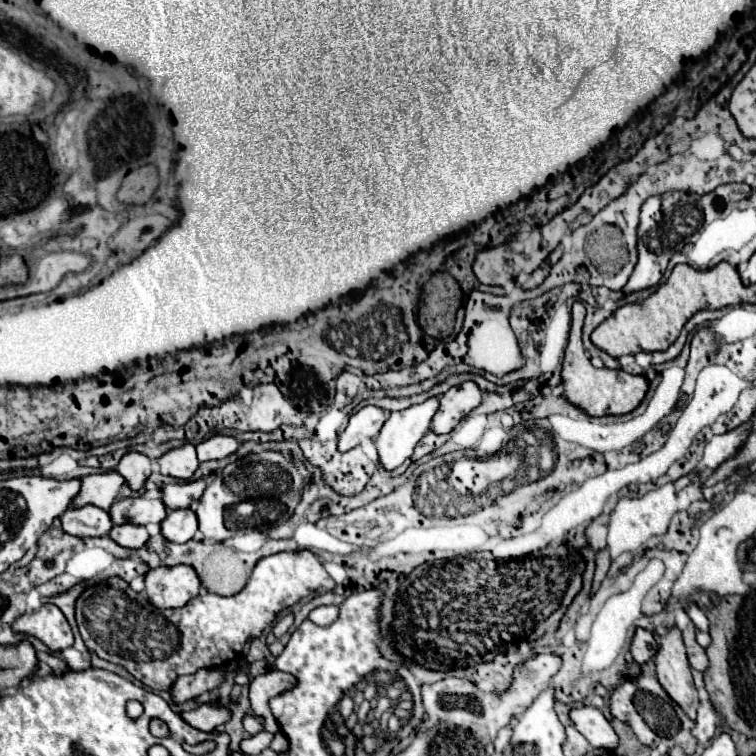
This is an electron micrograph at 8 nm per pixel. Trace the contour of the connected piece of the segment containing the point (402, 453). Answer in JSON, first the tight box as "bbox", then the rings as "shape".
{"bbox":[375,399,439,471],"shape":[[[427,399],[421,405],[395,411],[385,419],[379,435],[375,437],[377,461],[385,471],[397,469],[413,455],[415,445],[429,431],[429,423],[437,407],[439,399]]]}

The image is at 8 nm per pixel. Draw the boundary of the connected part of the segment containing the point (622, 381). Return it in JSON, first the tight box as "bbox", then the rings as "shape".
{"bbox":[561,303,647,417],"shape":[[[573,303],[571,307],[571,333],[569,333],[569,345],[565,351],[563,371],[561,371],[561,383],[563,383],[563,397],[579,407],[585,415],[591,417],[603,417],[603,415],[625,415],[633,411],[645,397],[647,391],[647,379],[643,375],[629,375],[621,369],[595,369],[589,361],[587,351],[581,343],[581,327],[585,319],[585,307],[583,303]]]}

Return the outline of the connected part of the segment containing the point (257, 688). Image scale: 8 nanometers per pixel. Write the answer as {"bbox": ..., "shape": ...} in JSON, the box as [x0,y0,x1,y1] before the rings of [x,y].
{"bbox":[249,670,296,729],"shape":[[[272,670],[269,675],[260,675],[251,681],[249,684],[251,709],[257,717],[265,721],[265,729],[271,729],[269,699],[283,695],[283,691],[291,691],[296,683],[293,675],[278,670]]]}

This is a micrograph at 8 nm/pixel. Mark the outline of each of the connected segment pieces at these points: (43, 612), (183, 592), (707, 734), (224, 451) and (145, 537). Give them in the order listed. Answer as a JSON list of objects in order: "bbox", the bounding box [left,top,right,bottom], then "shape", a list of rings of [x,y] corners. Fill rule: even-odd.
[{"bbox":[13,605,73,653],"shape":[[[43,605],[37,613],[19,617],[13,625],[15,633],[31,635],[43,641],[53,653],[73,645],[73,633],[65,615],[55,605]]]},{"bbox":[145,567,201,609],"shape":[[[157,567],[145,575],[145,593],[153,607],[171,609],[183,607],[187,601],[197,597],[201,589],[199,577],[193,567]]]},{"bbox":[691,699,717,745],"shape":[[[703,699],[699,709],[697,709],[697,719],[695,719],[695,727],[691,731],[691,735],[697,739],[699,745],[705,745],[707,741],[713,739],[715,731],[717,731],[717,711],[715,705],[709,699]]]},{"bbox":[197,435,241,461],"shape":[[[215,435],[197,445],[197,455],[199,455],[199,461],[219,461],[233,455],[239,449],[239,445],[241,443],[235,437]]]},{"bbox":[109,523,149,549],"shape":[[[125,523],[125,525],[115,525],[109,533],[109,537],[125,547],[125,549],[141,549],[147,545],[149,541],[149,533],[145,527],[139,527],[139,525],[133,525],[133,523]]]}]

